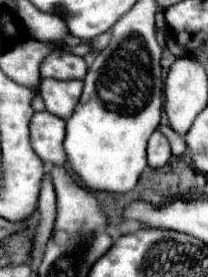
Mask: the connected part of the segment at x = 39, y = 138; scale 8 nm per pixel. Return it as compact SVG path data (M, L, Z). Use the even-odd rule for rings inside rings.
M47 111L35 113L31 119L31 145L35 153L49 165L65 163L67 155L63 149L65 121Z

